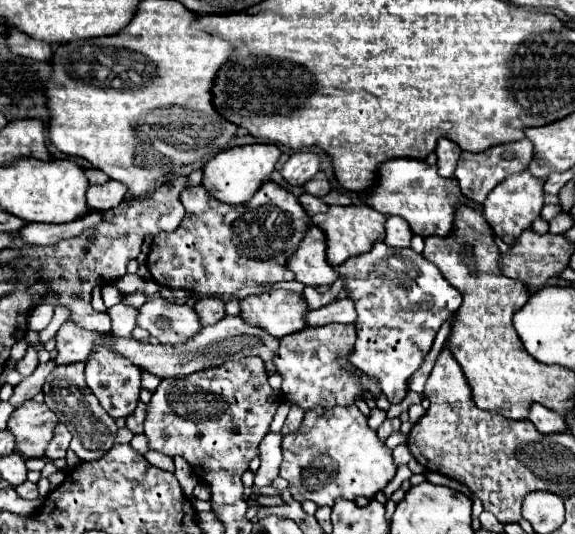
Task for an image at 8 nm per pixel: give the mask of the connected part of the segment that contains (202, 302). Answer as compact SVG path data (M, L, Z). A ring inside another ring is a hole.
M201 297L195 305L203 325L215 325L225 315L225 299L223 297Z

